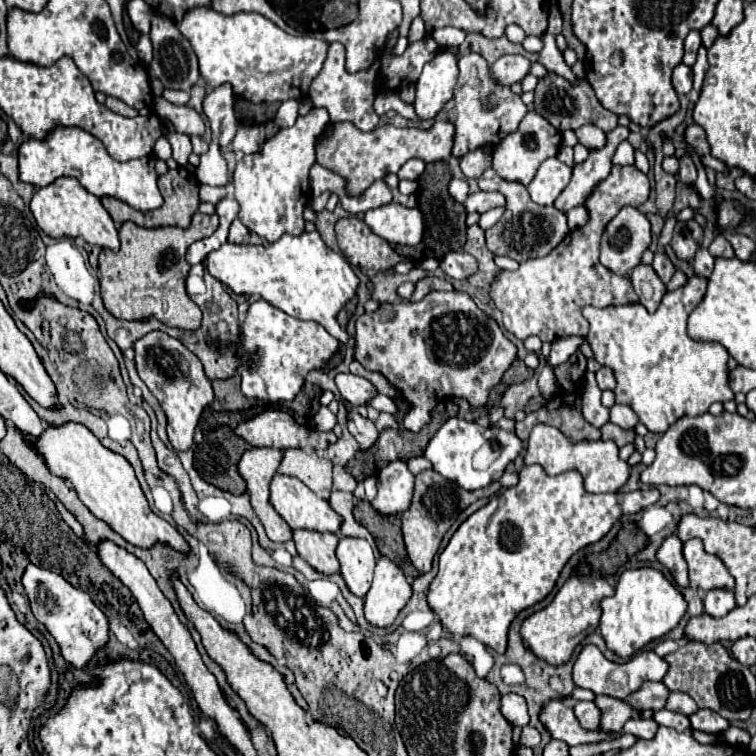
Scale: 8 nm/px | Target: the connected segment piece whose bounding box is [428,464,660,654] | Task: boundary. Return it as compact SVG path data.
M538 464L524 466L516 486L492 496L484 508L474 512L454 532L450 544L440 554L440 570L430 584L428 604L436 612L442 626L454 636L472 636L488 648L504 654L512 620L518 616L518 612L538 604L554 590L570 556L588 544L602 540L624 514L638 514L640 510L656 504L658 498L660 492L656 488L628 494L588 494L582 474L574 468L558 476L548 476Z

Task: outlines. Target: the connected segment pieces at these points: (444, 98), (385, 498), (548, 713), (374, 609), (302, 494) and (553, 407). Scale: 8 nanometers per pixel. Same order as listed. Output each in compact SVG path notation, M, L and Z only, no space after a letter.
M450 50L438 52L430 60L418 82L416 82L416 100L414 108L422 120L432 120L442 106L452 98L452 90L458 78L458 58Z
M404 460L390 462L378 474L378 494L372 500L376 512L384 516L402 514L410 508L414 492L414 474L408 470Z
M568 696L562 700L552 700L542 708L540 720L546 724L552 738L564 740L570 746L578 746L578 744L596 744L602 740L614 740L622 736L618 732L610 736L610 732L602 732L602 728L596 728L596 730L582 728L578 724L578 718L574 716L574 704L576 700Z
M380 558L376 564L372 588L364 600L366 620L378 628L392 626L400 610L408 604L410 596L412 586L398 564L388 558Z
M276 474L272 478L270 484L270 492L272 492L272 504L276 508L276 512L288 522L288 526L292 530L316 530L316 532L334 532L340 534L340 526L342 526L342 516L338 516L328 500L316 496L306 484L302 484L298 478L292 476L284 476L284 474Z
M560 394L552 398L546 406L524 416L516 422L516 434L520 440L528 440L528 434L534 424L550 424L558 428L568 440L598 440L600 430L590 426L582 416L582 400L578 394Z

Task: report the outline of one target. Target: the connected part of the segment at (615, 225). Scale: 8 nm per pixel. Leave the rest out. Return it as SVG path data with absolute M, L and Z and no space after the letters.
M626 206L610 220L610 224L604 230L602 248L600 248L600 262L608 270L612 270L614 274L630 276L630 272L640 264L642 252L650 246L650 242L652 240L650 240L650 222L648 222L648 218L642 212L638 212L636 208Z

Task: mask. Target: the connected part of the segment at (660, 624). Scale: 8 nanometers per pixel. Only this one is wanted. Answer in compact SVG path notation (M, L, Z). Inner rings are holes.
M636 568L622 572L616 594L602 600L600 634L606 648L620 658L630 658L634 652L644 648L652 640L660 640L664 634L674 630L680 618L686 614L686 600L672 582L664 578L660 570Z

